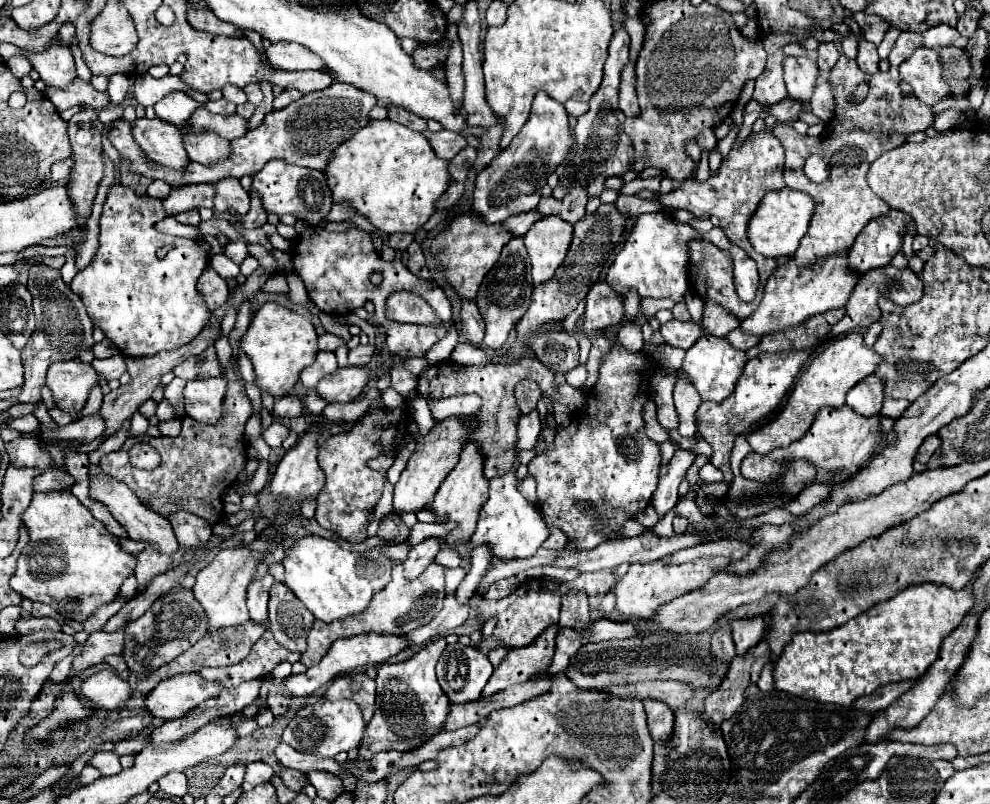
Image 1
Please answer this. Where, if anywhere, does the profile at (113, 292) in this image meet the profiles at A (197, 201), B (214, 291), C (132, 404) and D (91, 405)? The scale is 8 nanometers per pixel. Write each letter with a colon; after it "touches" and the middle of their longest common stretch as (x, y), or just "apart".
A: touches (163, 208)
B: touches (199, 293)
C: touches (165, 350)
D: apart

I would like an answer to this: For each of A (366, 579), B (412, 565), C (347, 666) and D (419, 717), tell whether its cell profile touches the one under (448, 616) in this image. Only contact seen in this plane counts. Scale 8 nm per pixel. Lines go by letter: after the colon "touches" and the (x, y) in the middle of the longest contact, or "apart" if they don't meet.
A: apart
B: apart
C: touches (404, 641)
D: touches (434, 639)

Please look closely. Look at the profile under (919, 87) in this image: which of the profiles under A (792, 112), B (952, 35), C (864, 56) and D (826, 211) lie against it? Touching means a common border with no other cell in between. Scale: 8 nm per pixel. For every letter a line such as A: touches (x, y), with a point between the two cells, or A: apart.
A: apart
B: touches (931, 48)
C: apart
D: touches (906, 60)

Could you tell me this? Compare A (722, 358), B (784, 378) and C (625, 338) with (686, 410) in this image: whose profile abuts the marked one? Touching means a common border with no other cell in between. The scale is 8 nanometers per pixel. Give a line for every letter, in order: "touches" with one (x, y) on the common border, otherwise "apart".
A: touches (692, 384)
B: touches (694, 418)
C: apart

